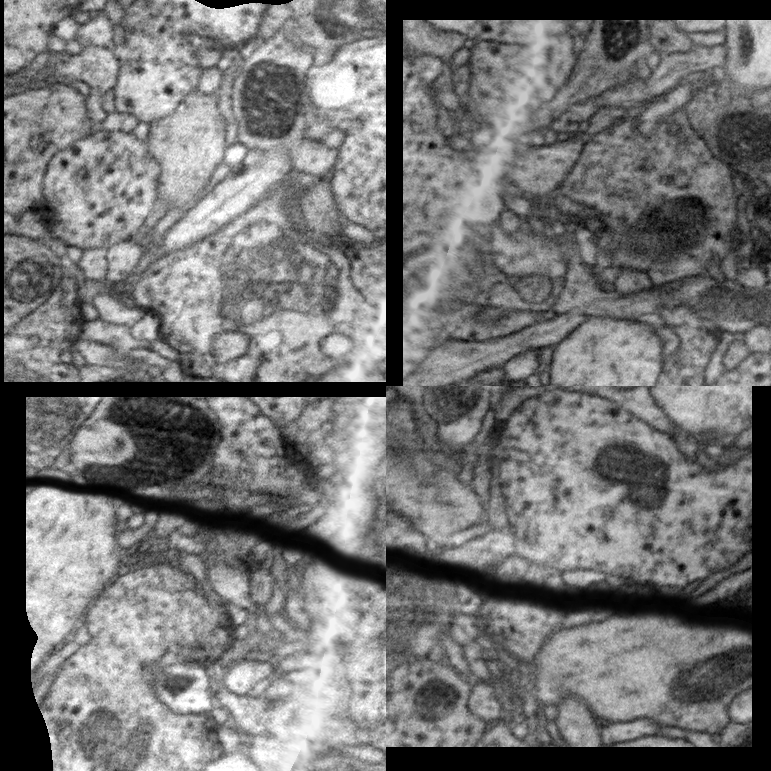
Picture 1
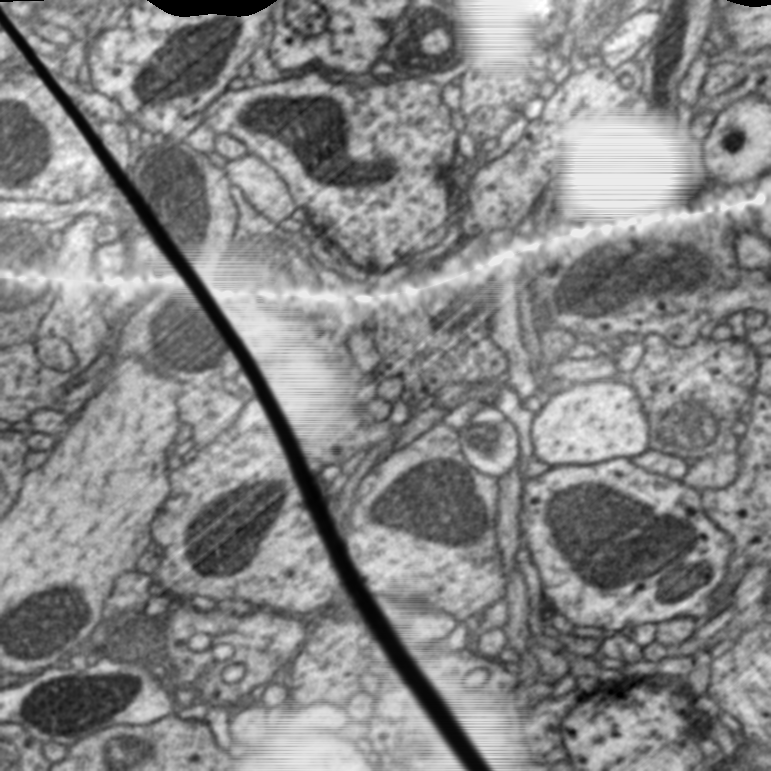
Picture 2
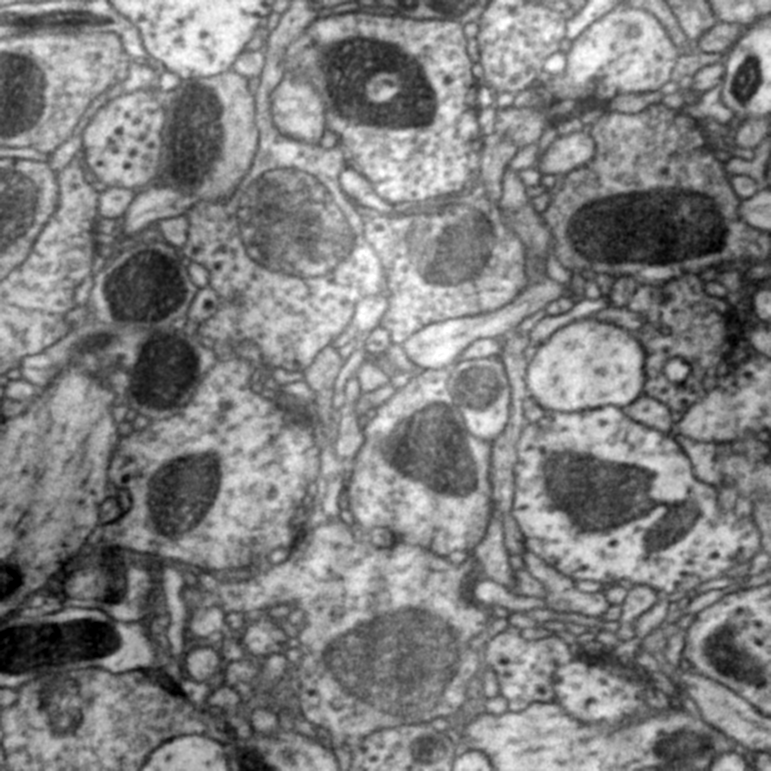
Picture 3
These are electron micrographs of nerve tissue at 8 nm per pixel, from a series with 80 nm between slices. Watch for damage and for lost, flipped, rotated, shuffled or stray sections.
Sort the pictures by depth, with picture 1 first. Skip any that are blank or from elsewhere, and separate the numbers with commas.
1, 3, 2

